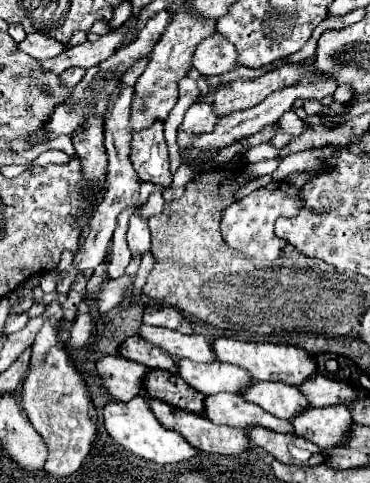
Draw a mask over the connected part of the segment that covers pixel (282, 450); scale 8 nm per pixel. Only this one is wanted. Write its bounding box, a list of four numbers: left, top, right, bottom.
[246,426,324,466]

